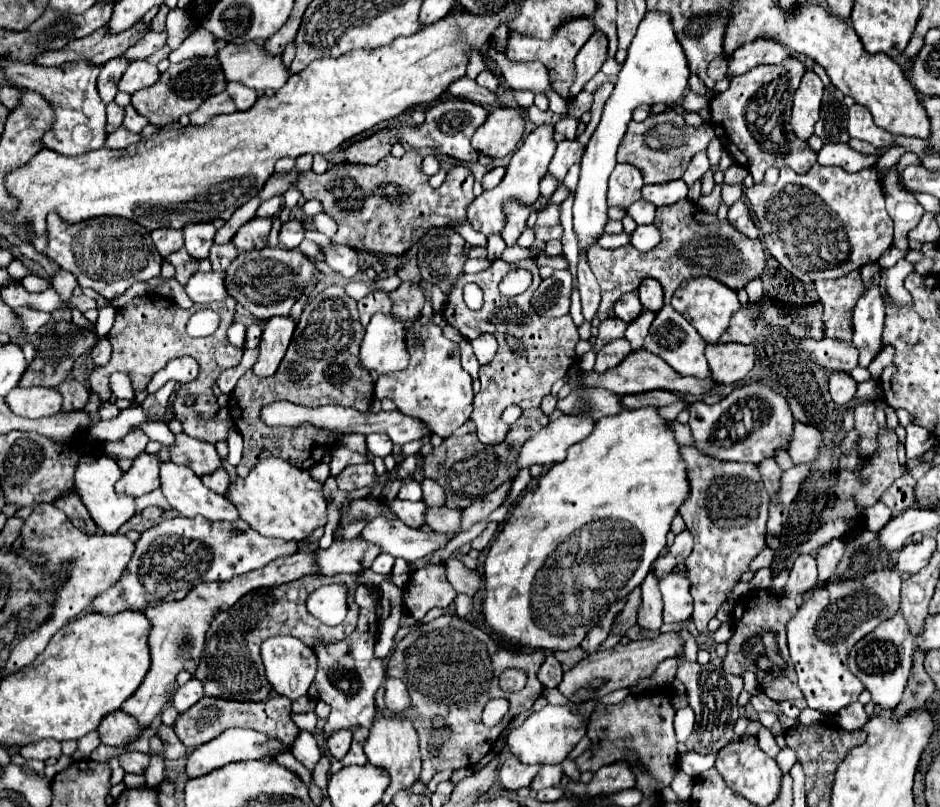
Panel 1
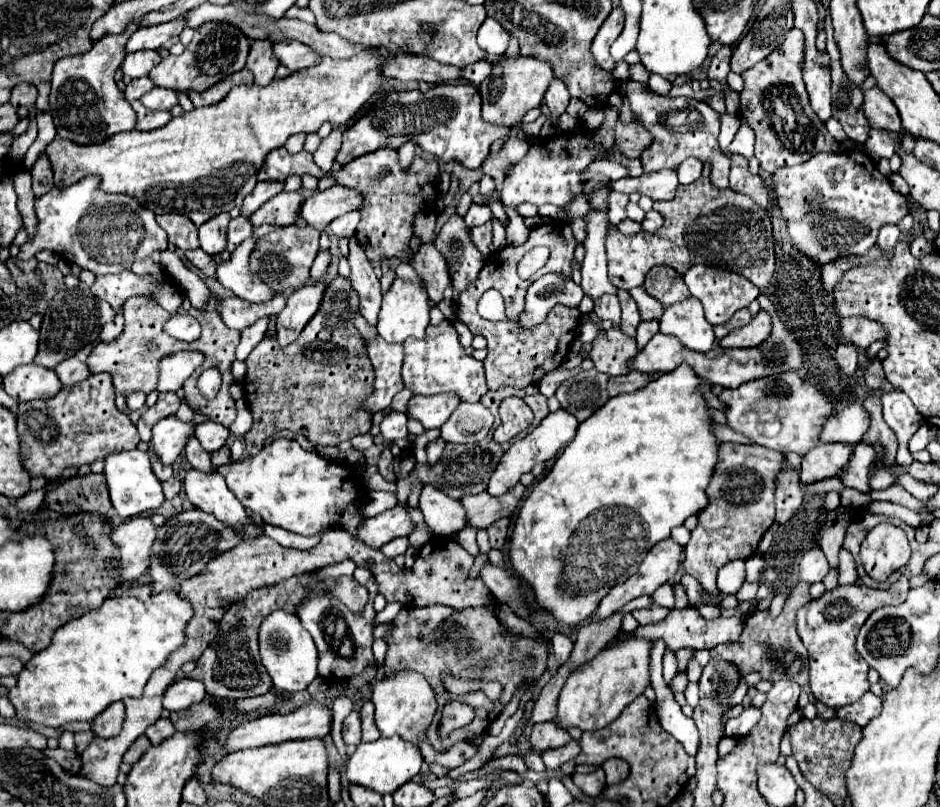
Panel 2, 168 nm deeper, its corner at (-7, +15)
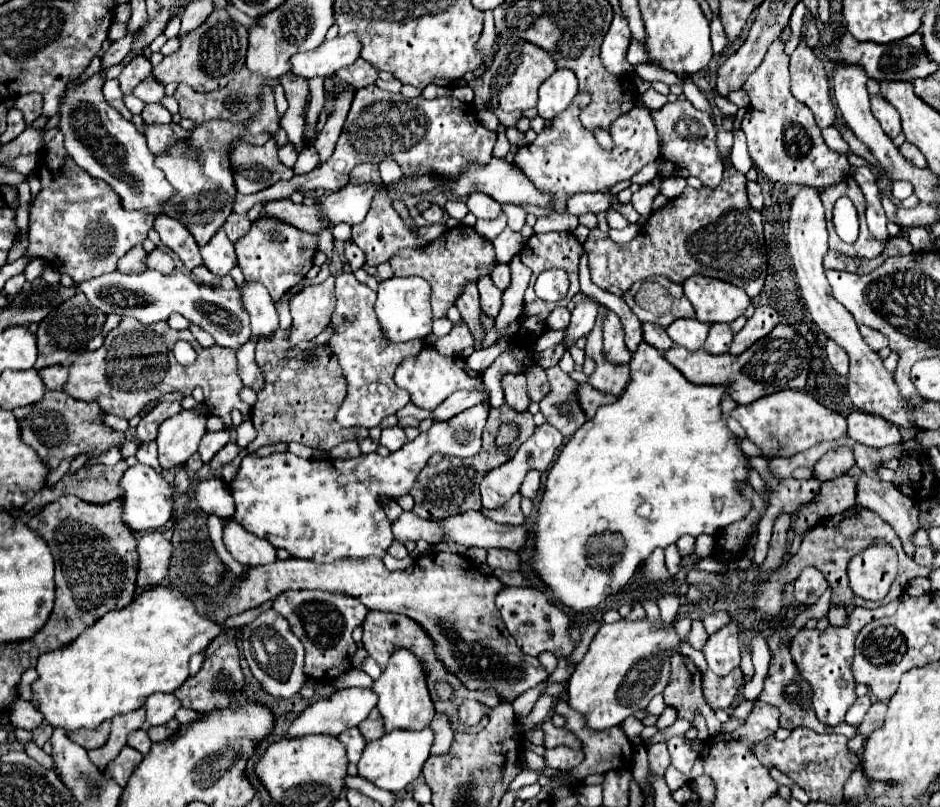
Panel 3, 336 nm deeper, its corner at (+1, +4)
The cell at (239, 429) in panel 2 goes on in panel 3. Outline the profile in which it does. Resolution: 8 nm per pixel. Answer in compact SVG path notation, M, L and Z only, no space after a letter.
M244 420L244 422L236 428L236 442L242 444L242 448L246 448L254 438L256 438L256 430L254 430L252 422L250 422L250 420Z

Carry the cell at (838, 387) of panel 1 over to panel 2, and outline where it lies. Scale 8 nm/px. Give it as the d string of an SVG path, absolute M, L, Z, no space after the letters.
M840 343L836 349L836 365L842 373L852 375L858 369L858 351L848 343Z

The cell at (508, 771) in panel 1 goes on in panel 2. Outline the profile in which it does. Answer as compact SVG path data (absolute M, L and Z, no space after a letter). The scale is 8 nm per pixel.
M550 721L536 723L530 733L530 749L538 755L548 749L558 749L560 745L566 745L568 741L572 741L568 731L556 729L556 725L552 725Z

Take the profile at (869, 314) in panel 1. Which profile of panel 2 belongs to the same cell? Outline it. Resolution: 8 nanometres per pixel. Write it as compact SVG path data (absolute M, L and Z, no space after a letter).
M884 225L882 229L880 229L880 235L878 235L878 241L876 241L876 245L880 247L880 257L882 259L886 259L886 261L890 261L890 253L894 251L894 245L898 243L898 239L900 239L900 229L896 227L896 225Z

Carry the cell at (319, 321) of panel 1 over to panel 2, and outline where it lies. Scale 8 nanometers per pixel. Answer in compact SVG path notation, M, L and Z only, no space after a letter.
M336 275L330 283L326 283L324 297L322 297L322 303L320 303L318 313L306 323L304 331L300 333L300 337L298 337L294 343L290 343L288 347L274 347L274 339L262 339L262 341L256 345L256 349L248 355L248 359L246 359L248 373L246 373L246 377L244 377L244 401L248 403L248 407L250 407L250 411L252 411L252 417L254 417L252 429L244 435L244 447L246 447L248 455L256 455L256 453L264 447L266 439L270 439L272 435L276 435L276 433L280 433L280 431L300 433L300 435L304 435L312 445L338 445L338 443L342 443L342 441L352 439L354 435L360 435L360 433L368 433L368 431L370 431L370 427L372 427L372 413L368 413L368 411L362 407L362 403L374 393L374 369L372 369L372 363L370 363L368 353L366 353L366 343L364 343L362 335L358 333L358 329L354 327L354 319L360 315L360 309L358 309L358 307L360 307L358 293L352 289L350 281L346 281L346 277L342 277L342 275Z

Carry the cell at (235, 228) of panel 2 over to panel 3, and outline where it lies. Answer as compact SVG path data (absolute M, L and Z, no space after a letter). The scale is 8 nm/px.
M232 212L230 216L228 216L228 220L224 222L224 232L228 234L228 238L232 240L232 242L236 242L240 236L244 236L246 232L248 232L248 228L250 228L250 218L248 218L248 214L236 214L236 212Z

